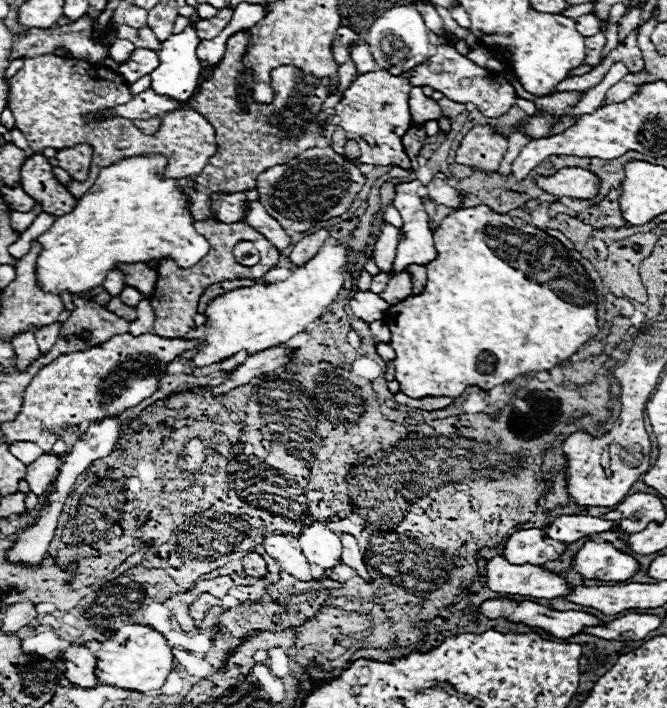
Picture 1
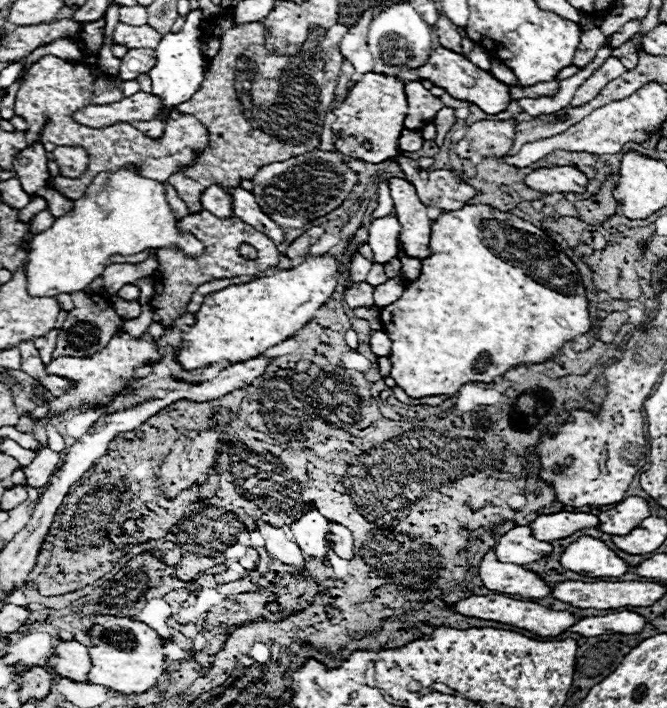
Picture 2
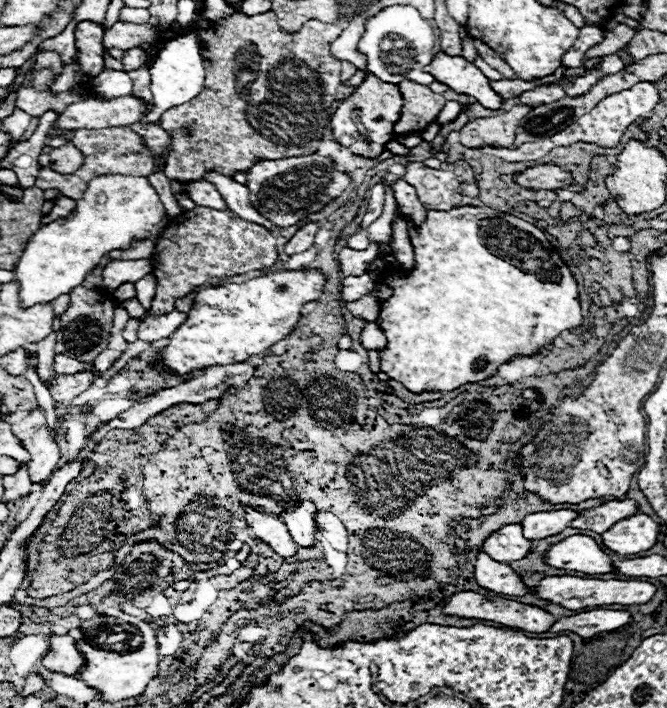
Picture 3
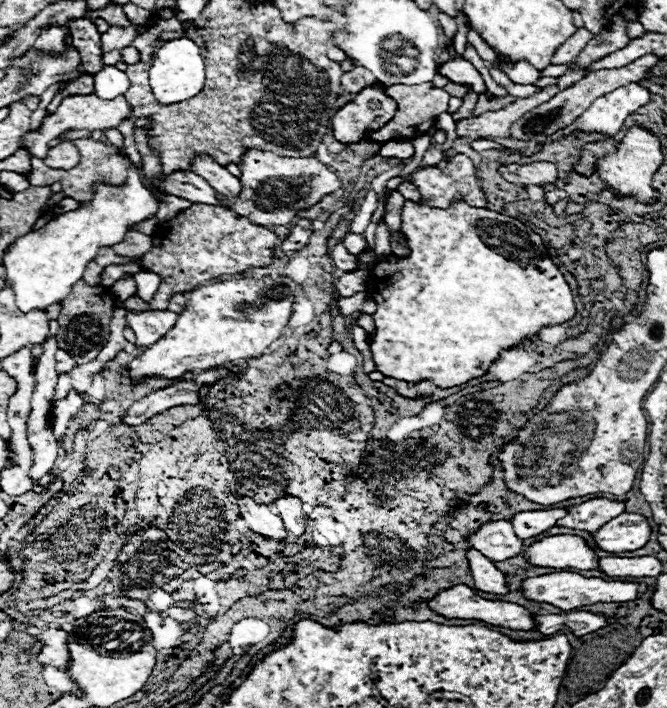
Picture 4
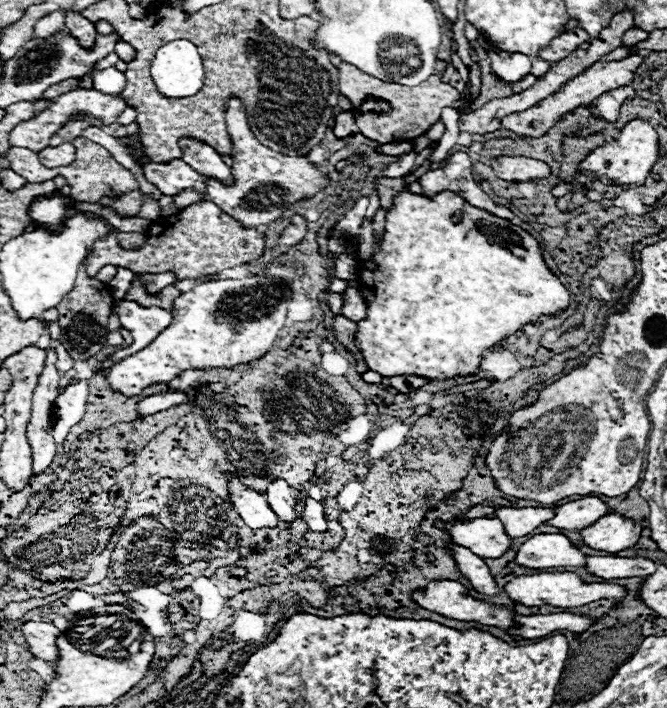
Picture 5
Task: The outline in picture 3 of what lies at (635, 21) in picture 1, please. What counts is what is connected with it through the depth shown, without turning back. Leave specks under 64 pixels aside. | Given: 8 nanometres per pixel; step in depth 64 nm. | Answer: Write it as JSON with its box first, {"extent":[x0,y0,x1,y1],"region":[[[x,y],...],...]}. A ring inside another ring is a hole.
{"extent":[586,24,636,58],"region":[[[618,24],[612,32],[606,32],[606,34],[604,34],[602,44],[594,46],[594,48],[592,48],[592,52],[590,52],[590,56],[586,56],[586,58],[614,54],[614,52],[618,52],[620,48],[624,48],[624,46],[632,40],[632,36],[634,36],[634,34],[636,34],[636,30],[634,30],[634,28],[630,28],[630,26],[626,26],[626,24]]]}

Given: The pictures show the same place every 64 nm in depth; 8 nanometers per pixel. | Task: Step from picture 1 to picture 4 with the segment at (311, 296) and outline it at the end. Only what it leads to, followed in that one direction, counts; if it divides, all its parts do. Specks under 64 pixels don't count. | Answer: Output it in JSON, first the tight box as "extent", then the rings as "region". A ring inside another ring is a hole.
{"extent":[130,276,298,378],"region":[[[264,276],[260,282],[256,278],[240,278],[192,290],[176,326],[130,364],[130,376],[180,378],[194,368],[208,370],[262,356],[284,334],[292,316],[296,288],[298,284],[288,276]]]}

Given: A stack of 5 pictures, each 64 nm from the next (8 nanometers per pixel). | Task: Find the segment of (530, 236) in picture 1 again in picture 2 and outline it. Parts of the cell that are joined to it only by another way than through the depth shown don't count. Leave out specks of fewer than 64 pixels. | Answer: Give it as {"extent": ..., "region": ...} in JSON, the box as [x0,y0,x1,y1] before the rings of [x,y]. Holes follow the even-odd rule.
{"extent":[380,206,592,398],"region":[[[464,206],[454,212],[442,214],[430,230],[430,258],[422,260],[422,274],[416,282],[408,282],[402,298],[392,302],[390,306],[384,306],[380,312],[380,322],[388,330],[388,338],[392,340],[392,378],[396,384],[412,398],[424,398],[424,396],[440,396],[440,394],[456,394],[464,384],[470,382],[484,382],[490,384],[496,378],[502,378],[510,368],[516,368],[520,364],[542,364],[556,354],[562,352],[562,346],[566,342],[572,342],[576,336],[582,336],[590,332],[592,320],[588,312],[588,298],[586,298],[586,288],[582,284],[582,278],[578,274],[578,268],[574,262],[564,254],[564,250],[540,228],[534,224],[508,214],[500,212],[490,206]]]}

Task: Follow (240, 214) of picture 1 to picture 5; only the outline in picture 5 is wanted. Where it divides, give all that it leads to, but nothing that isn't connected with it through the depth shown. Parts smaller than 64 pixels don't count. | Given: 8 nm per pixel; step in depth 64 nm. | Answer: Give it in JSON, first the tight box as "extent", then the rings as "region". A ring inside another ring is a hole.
{"extent":[144,160,206,196],"region":[[[172,160],[170,164],[144,164],[144,176],[150,184],[154,184],[162,194],[174,196],[184,192],[186,188],[194,188],[200,194],[206,194],[204,178],[194,172],[182,160]]]}

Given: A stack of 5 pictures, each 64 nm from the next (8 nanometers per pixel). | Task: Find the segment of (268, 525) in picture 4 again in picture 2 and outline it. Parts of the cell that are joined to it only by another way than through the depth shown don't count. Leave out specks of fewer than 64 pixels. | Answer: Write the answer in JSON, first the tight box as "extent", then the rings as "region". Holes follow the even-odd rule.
{"extent":[258,520,304,572],"region":[[[258,520],[258,532],[262,534],[264,538],[264,548],[276,558],[280,560],[282,564],[288,564],[292,566],[296,572],[302,572],[304,570],[304,556],[302,556],[302,550],[298,548],[292,532],[288,526],[284,528],[272,528],[268,526],[266,522]]]}

